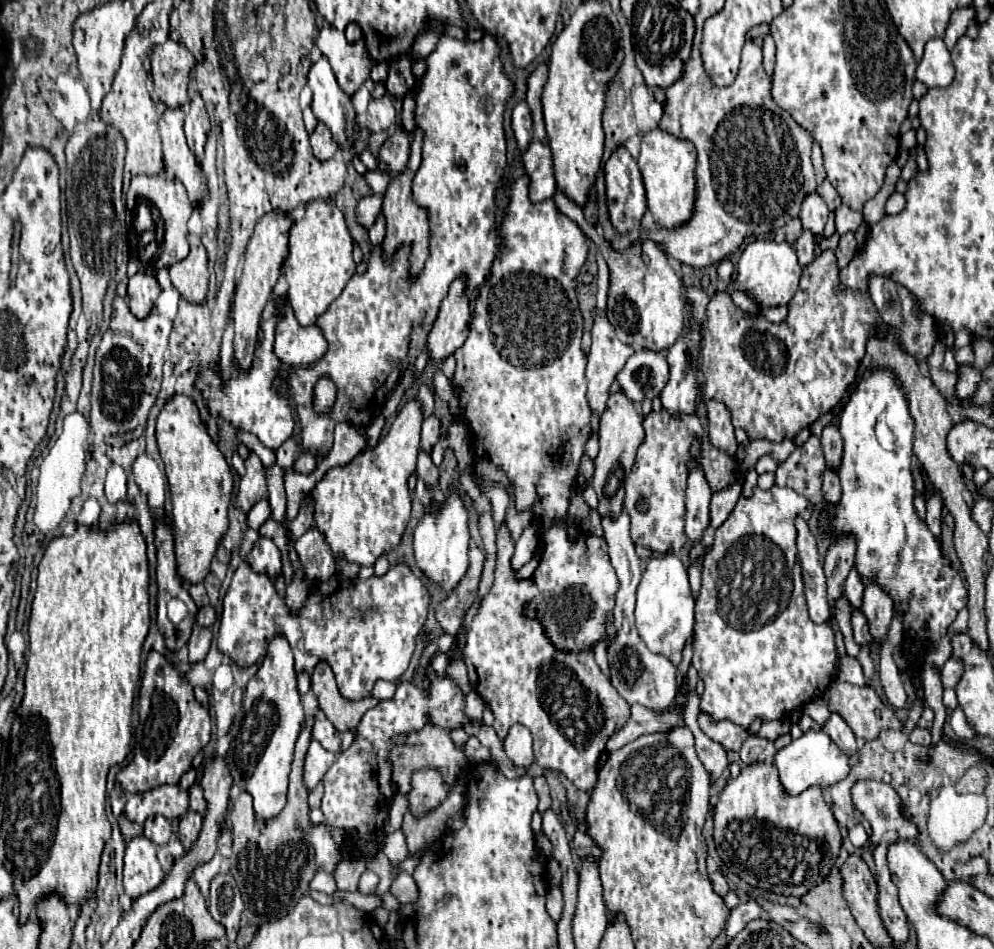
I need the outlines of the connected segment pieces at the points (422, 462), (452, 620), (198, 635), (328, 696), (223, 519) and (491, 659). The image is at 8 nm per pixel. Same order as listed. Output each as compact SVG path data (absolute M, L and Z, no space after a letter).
M420 451L420 453L418 453L416 475L418 475L418 477L424 481L424 485L426 485L428 489L432 489L434 485L438 485L438 477L440 477L440 471L438 471L438 467L432 463L430 455L428 455L428 453L424 453L424 451Z
M472 545L470 547L470 567L464 575L464 579L458 583L458 587L436 607L436 619L442 625L442 629L448 635L456 635L458 629L462 627L462 621L466 617L466 611L472 607L476 593L478 593L478 583L482 577L484 569L484 553L480 547Z
M198 623L192 627L192 637L188 641L188 649L190 649L190 663L198 663L204 661L208 649L210 649L210 641L212 641L212 631L208 627L200 627Z
M320 661L314 667L312 673L312 691L318 697L318 705L324 711L324 715L334 723L338 731L356 731L356 725L360 723L362 715L378 705L374 697L364 697L362 701L346 701L346 697L340 695L334 673L326 661Z
M186 395L168 399L156 421L156 441L166 465L174 515L174 551L184 581L200 583L210 573L210 561L228 531L228 507L234 491L232 469L206 431L196 403Z
M502 525L496 533L496 579L490 593L482 599L480 611L476 613L466 645L462 649L462 659L468 667L468 677L478 695L486 701L488 709L494 713L494 731L500 739L508 735L508 729L516 723L530 729L534 739L534 757L536 763L544 769L562 771L578 789L590 793L598 781L598 763L604 755L606 741L626 725L630 717L630 705L618 695L608 677L600 671L594 661L592 651L584 651L580 655L572 655L568 651L556 651L552 643L546 639L542 625L536 619L526 619L522 613L522 605L528 603L536 593L536 585L532 579L516 581L514 569L510 567L510 559L514 553L514 543L510 541L510 533L506 525Z

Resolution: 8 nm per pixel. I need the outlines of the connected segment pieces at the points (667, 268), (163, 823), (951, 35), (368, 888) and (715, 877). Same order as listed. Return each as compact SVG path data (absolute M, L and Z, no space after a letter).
M561 191L553 197L557 208L573 220L597 245L610 267L610 289L608 289L608 317L614 325L618 339L632 347L644 347L652 351L662 351L674 345L674 341L684 331L684 297L682 297L682 281L676 269L668 263L666 253L654 241L638 241L634 239L626 249L614 249L590 225L581 207L576 205Z
M162 815L146 819L146 823L144 823L144 837L148 837L150 841L154 841L156 845L166 845L168 839L170 839L170 835L172 835L170 821L164 819Z
M968 5L968 7L962 7L962 9L956 9L950 17L950 23L948 23L948 29L946 29L946 35L944 35L944 43L948 49L952 49L956 45L956 41L966 33L968 25L976 21L976 7L974 5Z
M366 869L362 875L360 875L360 881L358 881L358 891L362 895L372 895L376 891L376 885L378 885L378 875L372 873L370 869Z
M716 871L716 873L712 873L710 875L710 881L712 881L712 887L714 887L714 891L718 893L718 895L726 895L730 889L728 889L728 883L726 883L726 879L724 879L724 875L720 873L720 871Z

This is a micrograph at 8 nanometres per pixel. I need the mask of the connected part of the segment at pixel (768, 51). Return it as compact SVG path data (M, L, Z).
M770 35L764 37L762 51L764 51L764 69L772 77L772 73L774 73L774 53L776 53L776 47L774 47L774 39Z

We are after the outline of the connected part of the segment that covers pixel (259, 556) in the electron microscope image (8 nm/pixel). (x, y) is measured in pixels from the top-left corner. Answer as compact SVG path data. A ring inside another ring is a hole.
M260 537L252 549L250 567L256 573L266 573L270 579L276 579L282 573L282 553L272 539Z

